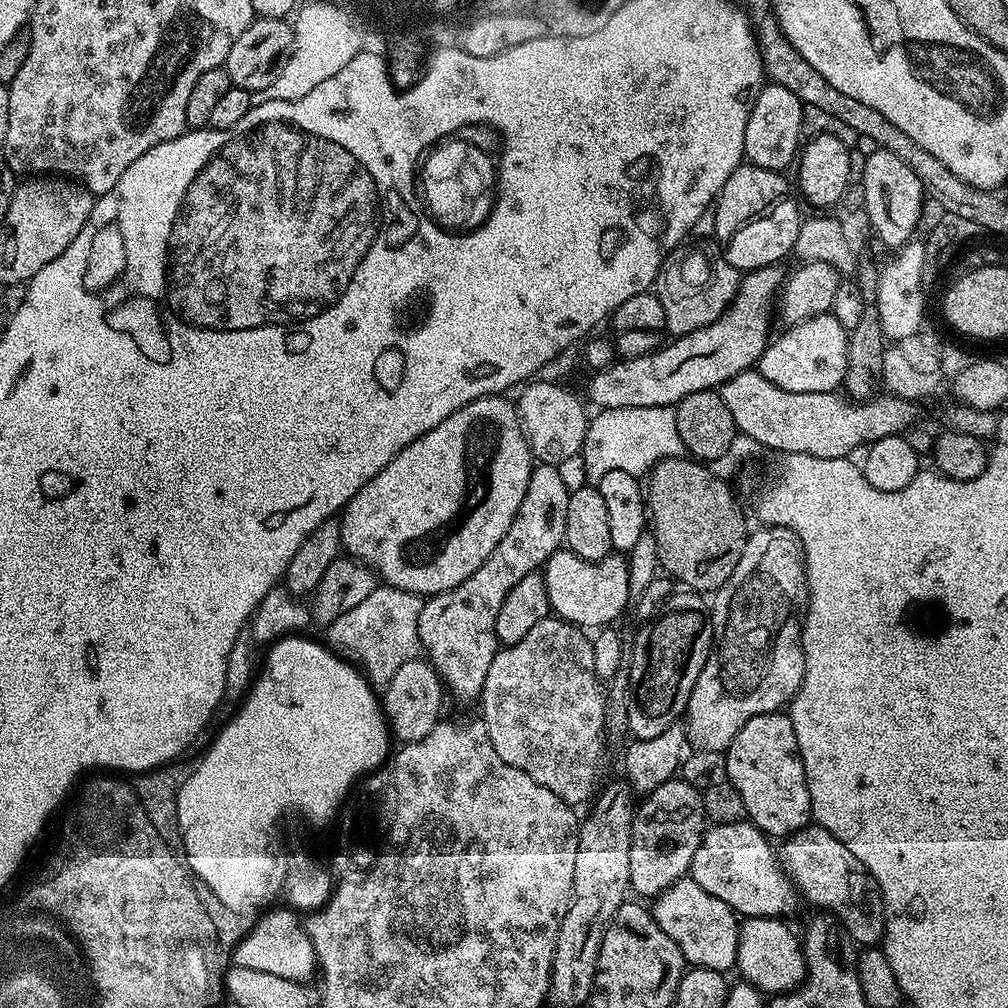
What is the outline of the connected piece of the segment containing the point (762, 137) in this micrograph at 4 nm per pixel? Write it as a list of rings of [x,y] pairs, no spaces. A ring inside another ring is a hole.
[[[765,83],[750,110],[750,118],[746,118],[744,160],[771,172],[783,173],[784,168],[790,167],[791,164],[793,167],[802,147],[800,131],[804,106],[798,97],[786,90],[786,86]]]

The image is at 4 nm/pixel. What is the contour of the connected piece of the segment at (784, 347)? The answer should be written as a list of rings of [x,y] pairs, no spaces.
[[[831,314],[815,316],[793,324],[780,337],[773,339],[758,361],[758,370],[782,390],[795,392],[834,392],[843,385],[846,374],[846,329],[838,326]]]

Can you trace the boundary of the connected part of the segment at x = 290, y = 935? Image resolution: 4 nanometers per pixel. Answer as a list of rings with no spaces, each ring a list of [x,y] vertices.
[[[280,906],[268,910],[257,921],[247,936],[236,946],[235,966],[246,966],[250,970],[266,970],[266,974],[278,974],[278,978],[290,978],[308,982],[318,972],[314,946],[304,929],[301,917],[295,911]]]

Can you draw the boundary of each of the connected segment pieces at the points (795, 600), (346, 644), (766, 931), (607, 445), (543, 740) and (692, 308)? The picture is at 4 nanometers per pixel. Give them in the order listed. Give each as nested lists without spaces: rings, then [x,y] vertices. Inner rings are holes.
[[[760,526],[749,535],[746,542],[746,550],[742,550],[742,558],[738,558],[738,566],[734,566],[734,574],[726,578],[721,588],[716,589],[710,600],[710,611],[712,614],[712,648],[708,651],[708,661],[704,663],[702,674],[698,674],[698,682],[694,682],[694,690],[688,699],[688,710],[686,713],[686,731],[688,744],[697,752],[714,750],[724,752],[734,742],[738,730],[750,722],[750,718],[758,718],[758,714],[781,711],[795,696],[796,691],[802,686],[804,677],[804,647],[800,644],[800,633],[802,631],[802,605],[806,600],[806,585],[808,579],[804,573],[804,547],[797,536],[788,528],[777,528],[775,526]]]
[[[378,586],[361,605],[354,606],[327,625],[325,641],[358,665],[373,687],[385,688],[402,662],[415,660],[421,653],[418,617],[422,604],[423,599],[413,592]]]
[[[749,916],[740,920],[735,971],[740,972],[743,983],[753,984],[762,994],[793,992],[808,975],[801,937],[784,924],[787,923],[783,919],[774,916]]]
[[[671,407],[605,408],[597,411],[589,421],[581,456],[586,468],[589,485],[599,485],[603,474],[623,470],[637,478],[647,475],[653,465],[667,456],[687,455],[682,438],[679,437],[677,416]]]
[[[549,618],[538,622],[538,626],[532,627],[526,638],[522,638],[522,642],[501,647],[496,653],[494,662],[490,662],[490,670],[486,670],[486,682],[478,697],[478,705],[480,704],[481,710],[484,711],[482,719],[490,734],[490,742],[494,742],[494,750],[498,750],[498,758],[502,758],[502,762],[510,762],[510,766],[522,770],[522,774],[530,774],[530,778],[534,778],[538,786],[546,786],[546,790],[558,794],[558,798],[562,798],[567,804],[587,805],[597,795],[598,785],[601,783],[600,771],[604,768],[604,715],[608,712],[608,704],[604,701],[603,687],[605,688],[605,685],[594,670],[594,650],[589,633],[568,620]]]
[[[665,262],[656,276],[654,291],[656,297],[662,302],[662,310],[666,310],[664,328],[672,331],[673,337],[685,336],[694,330],[702,330],[710,326],[734,302],[740,289],[742,273],[740,269],[723,262],[711,265],[706,282],[697,288],[690,288],[682,278],[677,265]]]

